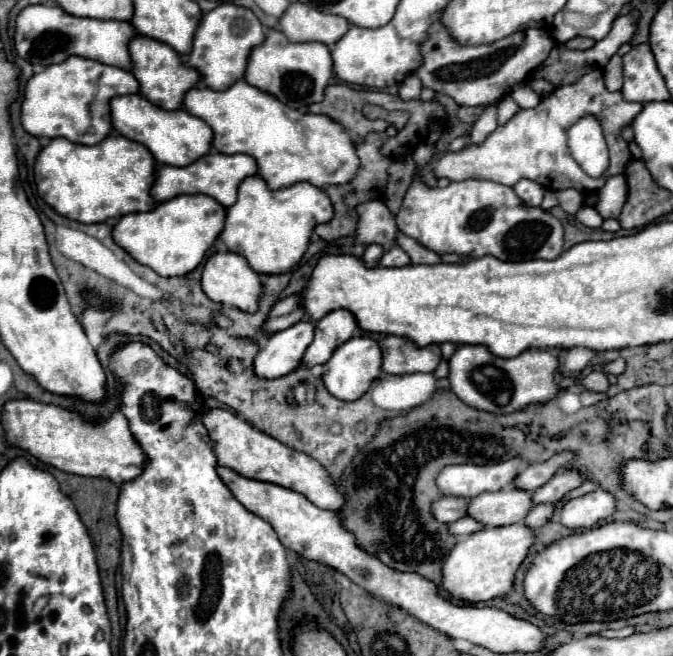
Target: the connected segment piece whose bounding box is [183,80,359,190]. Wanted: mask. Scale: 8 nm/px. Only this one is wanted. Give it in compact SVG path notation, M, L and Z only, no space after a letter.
M237 80L233 86L229 86L227 90L221 90L221 92L195 86L185 94L183 108L189 114L205 120L211 126L213 150L217 150L221 154L253 156L257 162L257 174L265 180L265 184L271 190L287 188L297 182L309 182L317 188L325 188L329 184L345 184L355 176L355 172L359 168L359 162L355 156L355 146L339 122L335 122L327 116L293 110L293 108L281 104L277 98L273 98L273 94L265 94L265 92L257 90L255 86L249 86L245 80Z

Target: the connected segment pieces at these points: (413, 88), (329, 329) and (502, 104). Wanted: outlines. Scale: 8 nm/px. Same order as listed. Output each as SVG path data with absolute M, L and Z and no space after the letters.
M407 76L401 86L399 86L399 96L405 100L405 102L411 102L411 100L419 100L419 94L421 94L421 82L419 78L415 76Z
M333 310L315 324L315 338L303 354L303 366L313 368L315 364L325 364L333 350L347 342L357 332L357 322L347 310Z
M505 96L499 100L499 124L513 118L517 112L519 112L519 106L513 102L511 96Z

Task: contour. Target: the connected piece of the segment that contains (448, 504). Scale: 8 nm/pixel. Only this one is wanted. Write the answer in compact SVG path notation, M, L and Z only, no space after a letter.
M441 496L437 502L433 502L433 516L439 522L455 522L459 518L465 516L469 500L467 498L449 498L449 496Z

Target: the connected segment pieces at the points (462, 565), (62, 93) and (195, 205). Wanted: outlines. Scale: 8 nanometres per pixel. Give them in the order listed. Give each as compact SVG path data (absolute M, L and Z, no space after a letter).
M525 524L483 528L475 534L465 536L447 554L441 568L441 588L455 600L477 604L505 596L513 588L513 576L519 564L525 560L527 550L533 542L533 530Z
M73 56L61 64L45 66L27 80L21 126L37 138L67 138L75 144L93 146L111 134L109 100L121 94L135 94L137 90L137 80L129 70Z
M181 194L175 196L167 202L159 202L153 210L149 212L137 212L137 214L125 214L117 220L113 226L113 240L127 252L131 254L139 264L149 266L155 270L159 276L183 276L191 272L193 268L199 266L199 262L205 258L205 252L213 246L215 238L219 236L225 220L225 208L215 202L211 196L205 194Z

